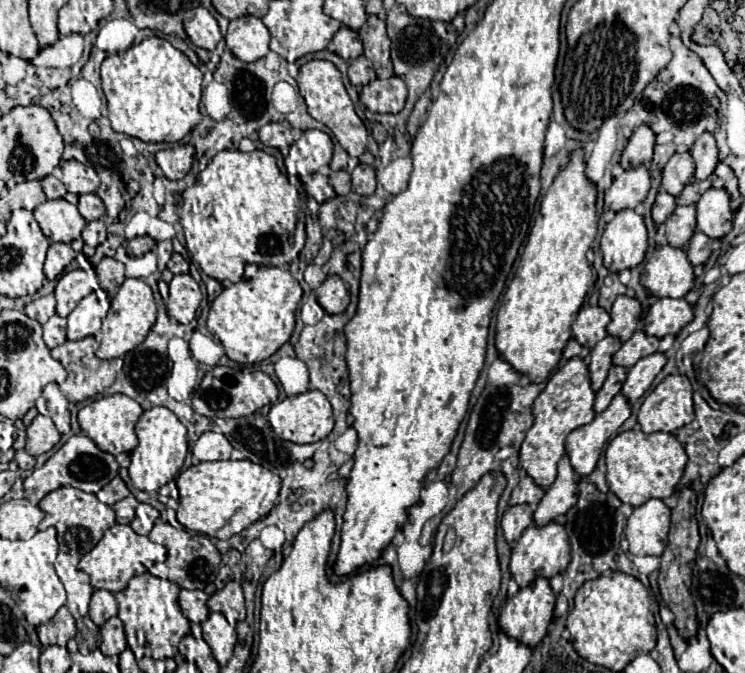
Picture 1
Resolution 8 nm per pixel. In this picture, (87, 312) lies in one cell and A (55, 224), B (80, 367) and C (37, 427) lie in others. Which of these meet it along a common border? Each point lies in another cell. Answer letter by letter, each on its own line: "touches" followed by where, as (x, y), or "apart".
A: apart
B: touches (80, 339)
C: apart

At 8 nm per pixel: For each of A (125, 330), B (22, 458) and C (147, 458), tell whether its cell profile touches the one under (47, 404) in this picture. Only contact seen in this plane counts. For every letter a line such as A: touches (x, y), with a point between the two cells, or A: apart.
A: apart
B: apart
C: apart

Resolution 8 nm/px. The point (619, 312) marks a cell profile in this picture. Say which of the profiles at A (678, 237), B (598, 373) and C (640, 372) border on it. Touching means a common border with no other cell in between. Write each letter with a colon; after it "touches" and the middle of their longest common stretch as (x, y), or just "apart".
A: apart
B: touches (616, 336)
C: apart

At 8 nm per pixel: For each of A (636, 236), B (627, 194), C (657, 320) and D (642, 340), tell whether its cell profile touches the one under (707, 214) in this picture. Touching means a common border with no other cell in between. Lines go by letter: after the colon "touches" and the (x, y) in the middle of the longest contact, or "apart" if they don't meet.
A: apart
B: apart
C: apart
D: apart

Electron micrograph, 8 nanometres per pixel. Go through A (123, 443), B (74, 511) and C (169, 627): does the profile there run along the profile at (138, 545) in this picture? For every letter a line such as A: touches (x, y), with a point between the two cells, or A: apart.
A: apart
B: touches (99, 540)
C: touches (130, 579)

